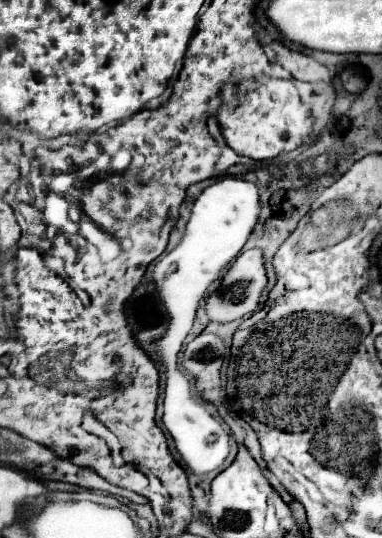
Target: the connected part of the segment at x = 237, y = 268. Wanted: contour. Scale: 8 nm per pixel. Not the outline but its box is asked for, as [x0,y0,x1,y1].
[205,249,267,323]

